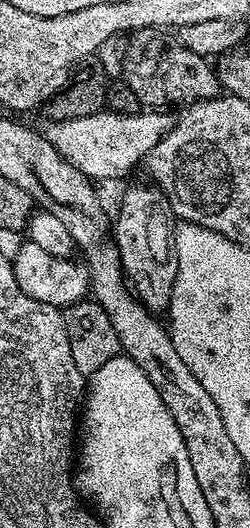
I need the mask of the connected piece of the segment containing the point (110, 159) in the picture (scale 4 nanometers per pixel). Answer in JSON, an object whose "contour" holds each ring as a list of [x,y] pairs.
{"contour":[[[102,112],[83,116],[75,120],[49,122],[47,137],[57,149],[77,169],[81,169],[89,179],[121,178],[128,170],[137,166],[137,161],[148,159],[149,151],[159,144],[159,140],[173,127],[174,119],[165,112],[141,112],[145,114],[109,114]]]}

